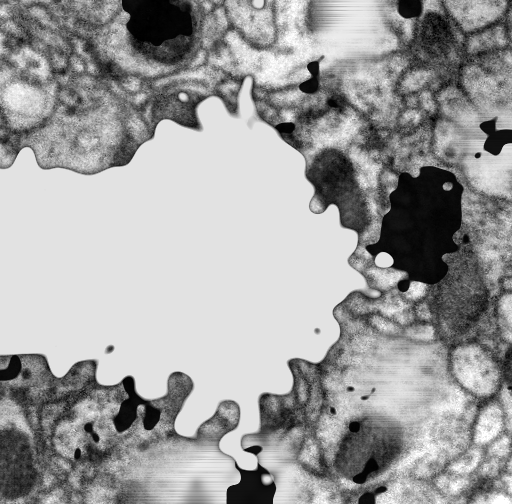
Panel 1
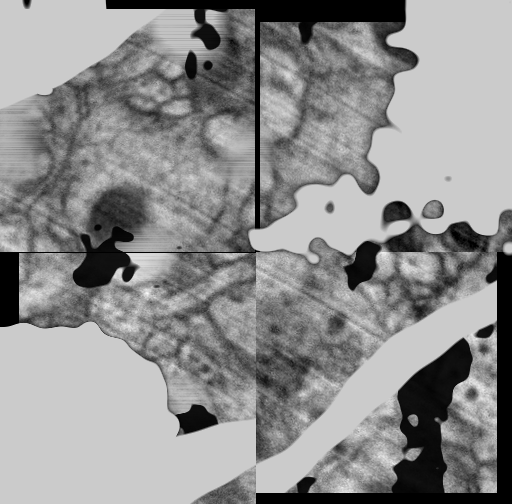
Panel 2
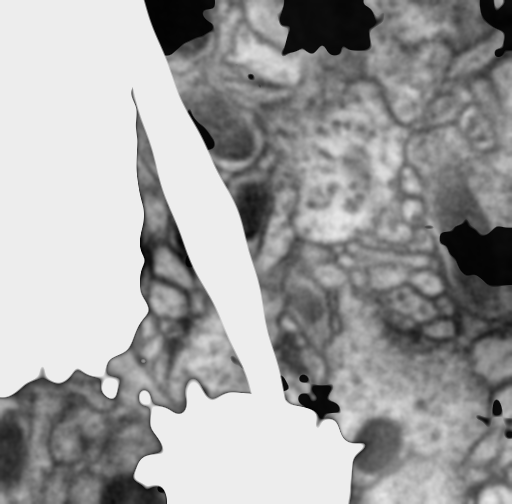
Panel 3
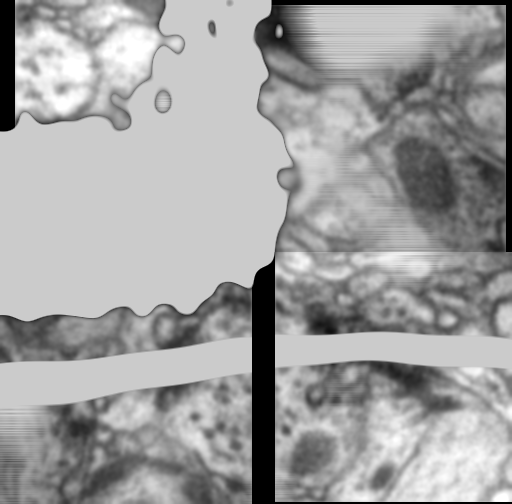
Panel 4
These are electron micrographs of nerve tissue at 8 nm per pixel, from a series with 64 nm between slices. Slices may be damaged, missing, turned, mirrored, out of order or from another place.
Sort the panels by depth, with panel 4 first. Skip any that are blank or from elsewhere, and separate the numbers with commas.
4, 3, 2, 1

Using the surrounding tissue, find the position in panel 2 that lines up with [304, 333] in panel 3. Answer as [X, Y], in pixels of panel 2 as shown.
[52, 119]

